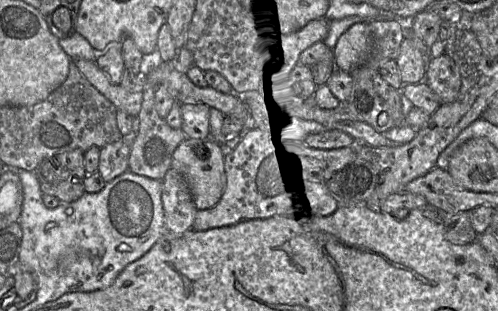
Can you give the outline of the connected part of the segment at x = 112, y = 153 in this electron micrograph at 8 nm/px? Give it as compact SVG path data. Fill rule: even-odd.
M122 138L100 149L99 174L110 183L129 169L130 141Z

